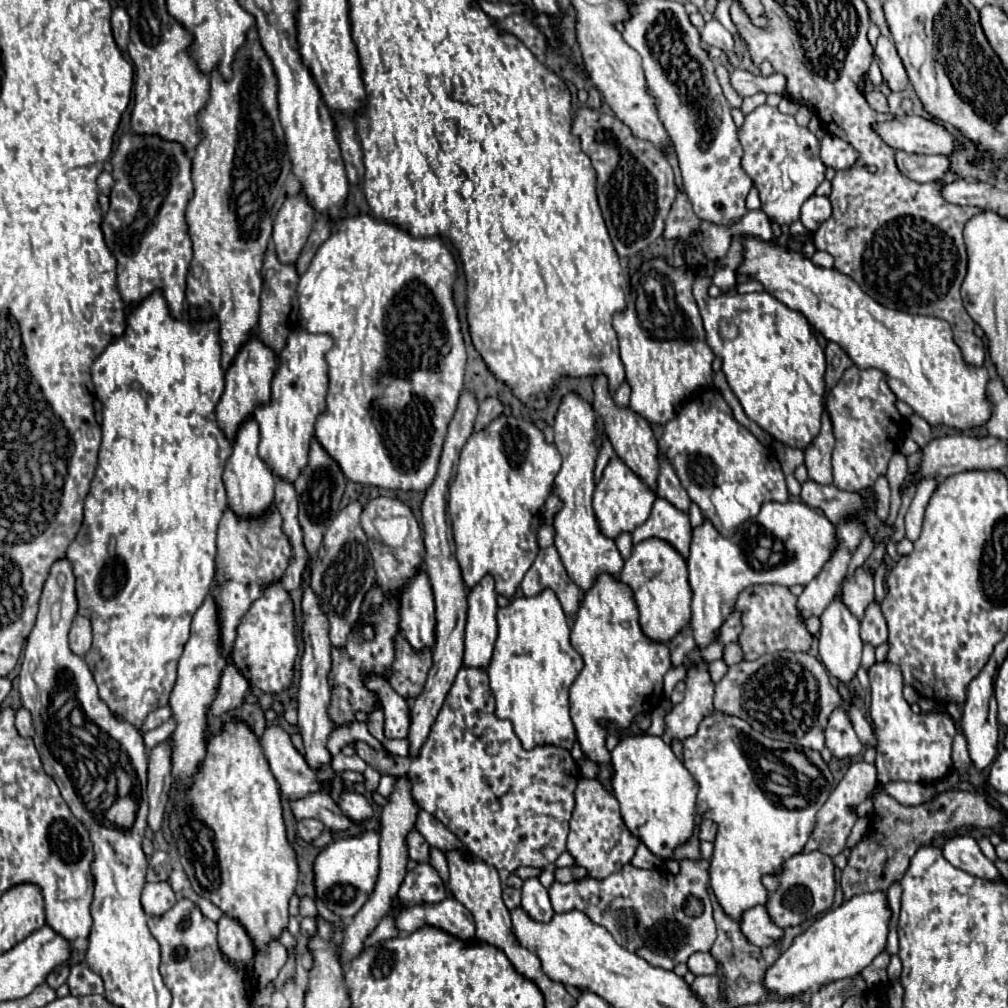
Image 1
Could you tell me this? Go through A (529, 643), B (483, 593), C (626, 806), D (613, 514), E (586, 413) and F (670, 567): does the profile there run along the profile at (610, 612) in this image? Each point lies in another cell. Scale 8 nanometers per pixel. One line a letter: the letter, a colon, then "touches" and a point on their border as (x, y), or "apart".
A: touches (574, 679)
B: apart
C: touches (612, 772)
D: apart
E: touches (597, 576)
F: touches (638, 612)

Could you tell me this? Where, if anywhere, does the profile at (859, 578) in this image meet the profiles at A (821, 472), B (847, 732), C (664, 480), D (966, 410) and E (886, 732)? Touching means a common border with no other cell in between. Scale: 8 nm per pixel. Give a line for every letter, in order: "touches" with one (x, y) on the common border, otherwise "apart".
A: apart
B: apart
C: apart
D: apart
E: apart

